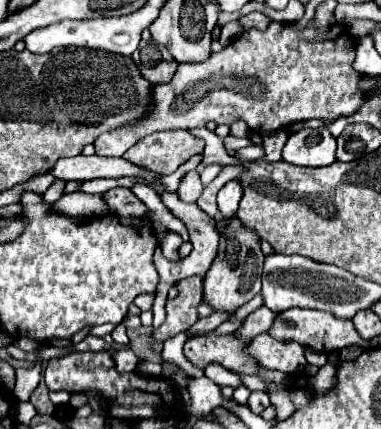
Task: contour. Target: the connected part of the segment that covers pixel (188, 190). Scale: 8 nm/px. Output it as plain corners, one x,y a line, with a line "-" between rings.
197,169
185,173
185,177
179,181
179,189
177,189
177,195
185,201
185,203
195,203
199,199
203,191
203,185
201,185
201,179
199,179
199,173

